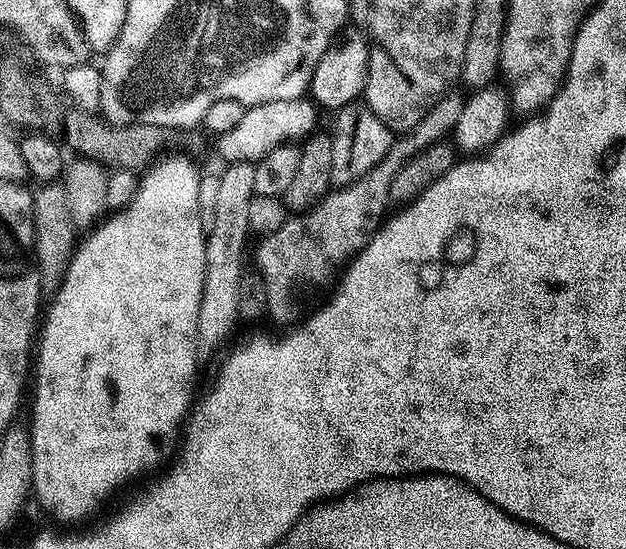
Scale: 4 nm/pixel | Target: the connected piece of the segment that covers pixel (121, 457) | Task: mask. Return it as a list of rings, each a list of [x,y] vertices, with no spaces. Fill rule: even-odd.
[[[166,155],[155,161],[141,174],[133,201],[107,216],[87,236],[91,237],[75,248],[74,258],[70,260],[62,286],[53,294],[51,301],[54,302],[46,313],[46,322],[42,321],[40,325],[42,350],[38,353],[38,382],[34,385],[34,425],[29,426],[34,476],[32,489],[36,497],[38,493],[43,511],[51,513],[58,521],[82,521],[85,517],[92,516],[113,495],[118,481],[134,481],[137,477],[152,472],[162,461],[162,449],[172,448],[174,440],[175,445],[179,440],[180,426],[192,405],[190,392],[194,389],[194,376],[198,373],[198,353],[200,354],[198,311],[199,299],[202,297],[203,269],[206,266],[206,233],[198,203],[202,177],[188,158],[178,156],[186,155]]]

